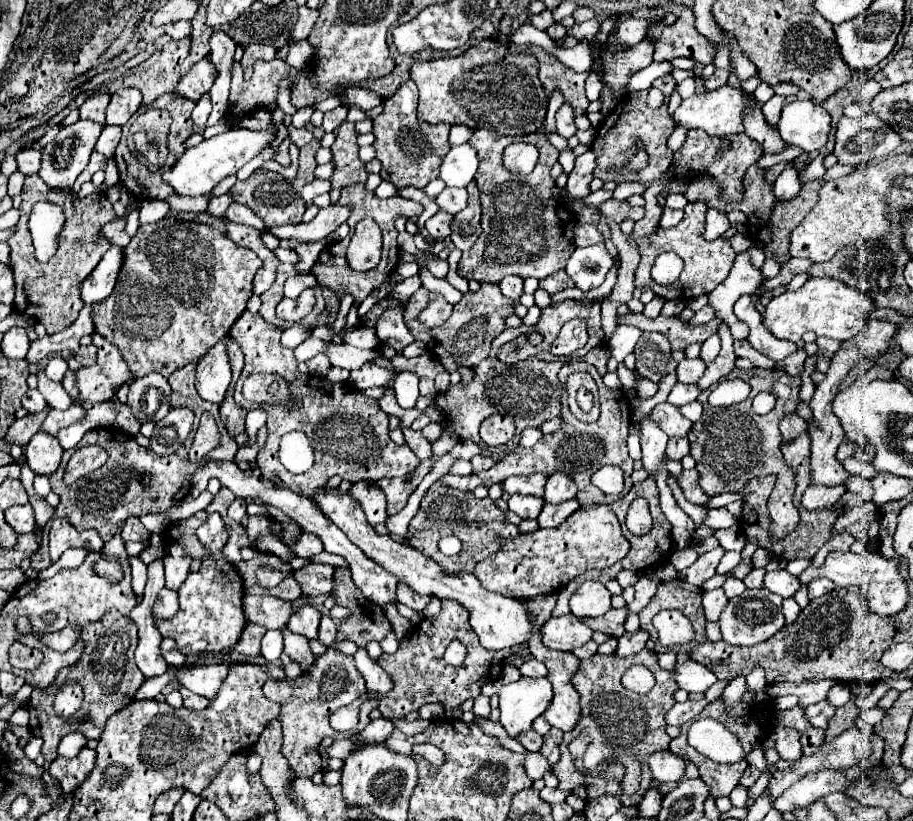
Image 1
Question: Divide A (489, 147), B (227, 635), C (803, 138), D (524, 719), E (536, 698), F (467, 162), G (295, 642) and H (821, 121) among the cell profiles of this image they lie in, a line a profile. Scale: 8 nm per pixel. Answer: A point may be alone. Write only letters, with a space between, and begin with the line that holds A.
A
B
C H
D E
F
G

